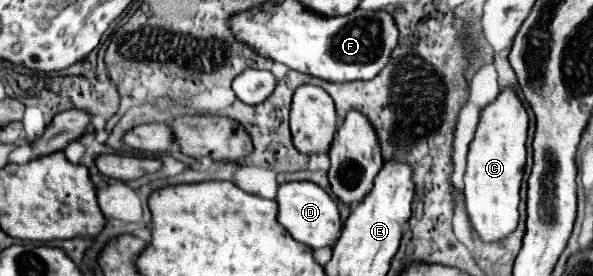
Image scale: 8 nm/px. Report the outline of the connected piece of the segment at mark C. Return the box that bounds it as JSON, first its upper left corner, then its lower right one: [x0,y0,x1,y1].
[464,88,528,244]

